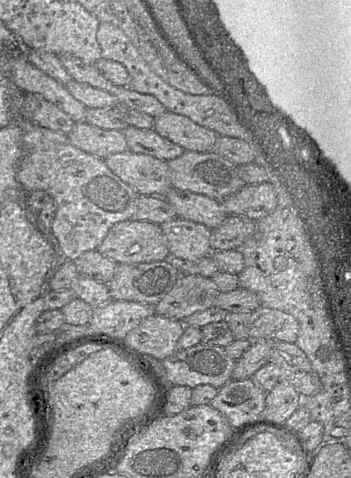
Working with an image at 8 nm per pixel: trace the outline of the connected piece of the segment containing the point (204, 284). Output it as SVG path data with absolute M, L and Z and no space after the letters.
M181 274L170 291L154 306L154 312L179 321L194 313L216 305L219 290L210 277L196 274Z

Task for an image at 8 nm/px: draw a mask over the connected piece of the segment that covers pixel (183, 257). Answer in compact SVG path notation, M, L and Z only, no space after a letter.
M175 217L160 226L170 257L176 262L197 260L211 253L211 230L203 224Z

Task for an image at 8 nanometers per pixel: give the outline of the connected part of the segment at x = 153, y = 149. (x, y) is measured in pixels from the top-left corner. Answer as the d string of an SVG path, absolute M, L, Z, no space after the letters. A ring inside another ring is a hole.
M133 125L123 130L128 150L148 154L169 161L180 156L184 149L158 134L153 128L142 129Z

